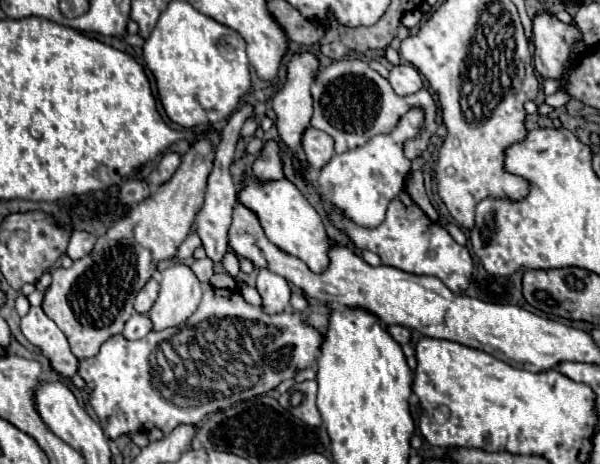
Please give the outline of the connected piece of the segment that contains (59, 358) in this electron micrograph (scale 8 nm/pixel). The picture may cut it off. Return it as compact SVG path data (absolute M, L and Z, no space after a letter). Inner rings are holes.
M41 306L29 308L29 312L21 318L21 330L25 338L49 358L55 372L71 378L79 370L79 360L71 354L67 338L57 324L45 316Z

